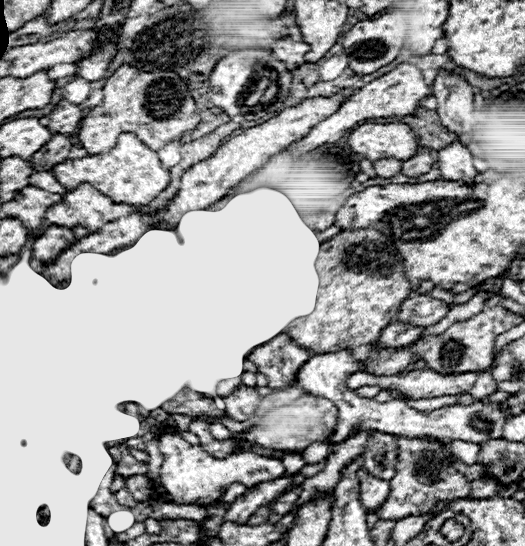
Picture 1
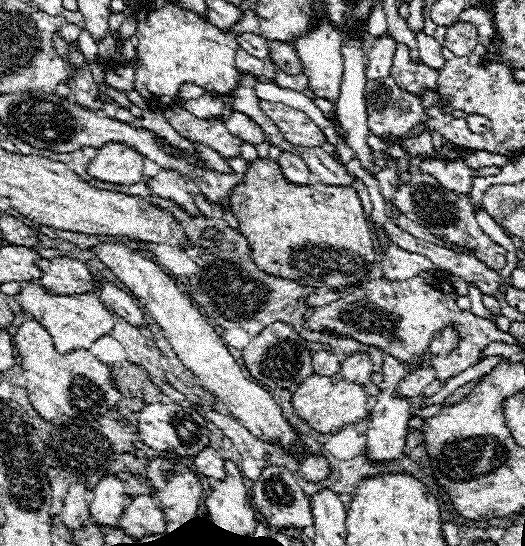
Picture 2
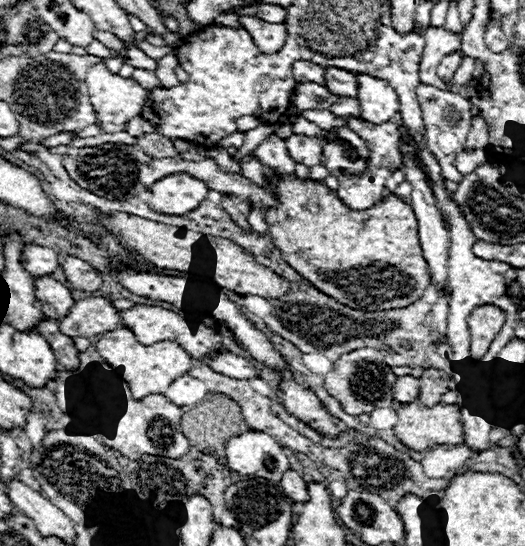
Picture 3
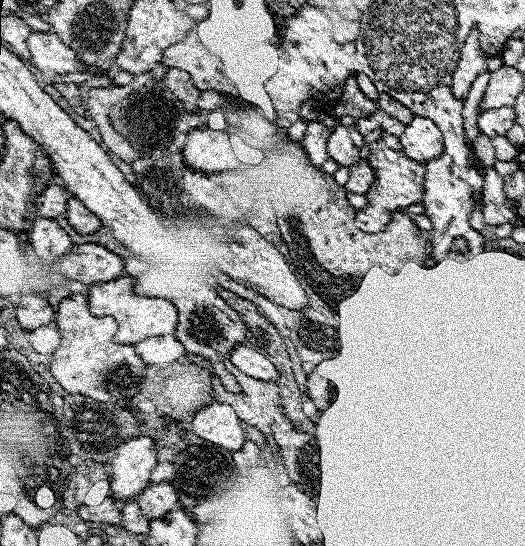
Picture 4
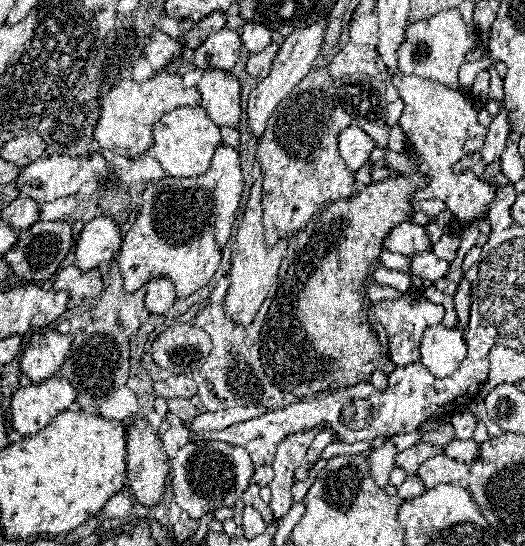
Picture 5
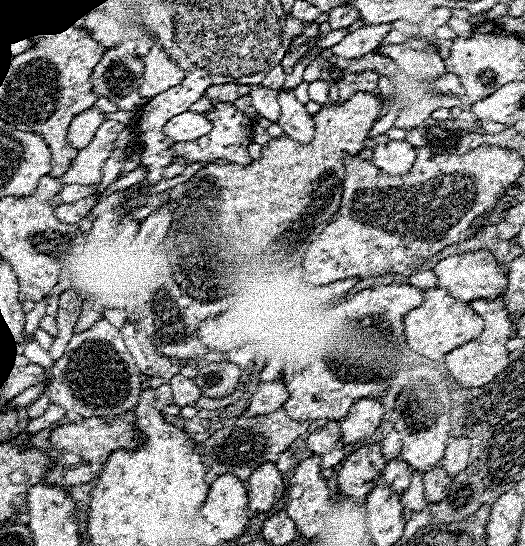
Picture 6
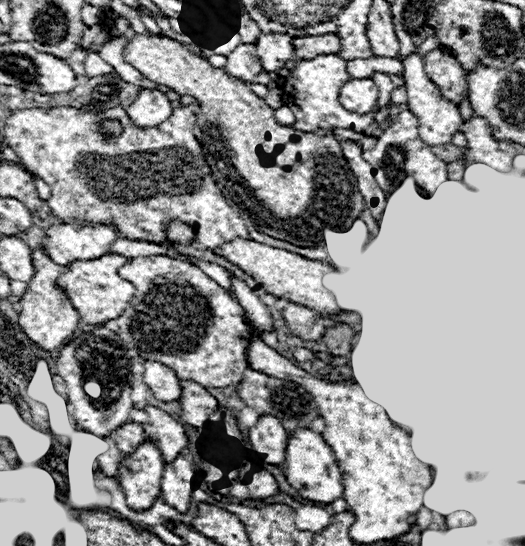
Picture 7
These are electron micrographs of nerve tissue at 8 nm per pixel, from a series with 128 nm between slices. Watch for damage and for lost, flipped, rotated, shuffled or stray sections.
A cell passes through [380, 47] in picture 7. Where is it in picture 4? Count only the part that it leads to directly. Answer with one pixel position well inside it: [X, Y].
[473, 61]

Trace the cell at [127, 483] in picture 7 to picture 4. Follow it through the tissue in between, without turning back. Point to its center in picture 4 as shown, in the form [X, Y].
[173, 536]

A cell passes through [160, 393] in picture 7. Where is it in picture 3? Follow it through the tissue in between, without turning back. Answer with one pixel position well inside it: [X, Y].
[251, 453]

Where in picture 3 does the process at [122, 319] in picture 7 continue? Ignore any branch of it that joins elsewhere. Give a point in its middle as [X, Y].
[150, 324]

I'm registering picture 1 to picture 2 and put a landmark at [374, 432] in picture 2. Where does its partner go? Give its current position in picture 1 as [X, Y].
[443, 125]

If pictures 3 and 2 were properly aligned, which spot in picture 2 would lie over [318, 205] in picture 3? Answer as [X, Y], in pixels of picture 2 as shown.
[266, 173]

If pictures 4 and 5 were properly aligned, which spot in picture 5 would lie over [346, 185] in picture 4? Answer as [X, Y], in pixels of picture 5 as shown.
[375, 290]

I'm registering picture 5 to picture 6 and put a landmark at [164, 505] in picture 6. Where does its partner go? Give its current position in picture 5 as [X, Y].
[73, 448]

